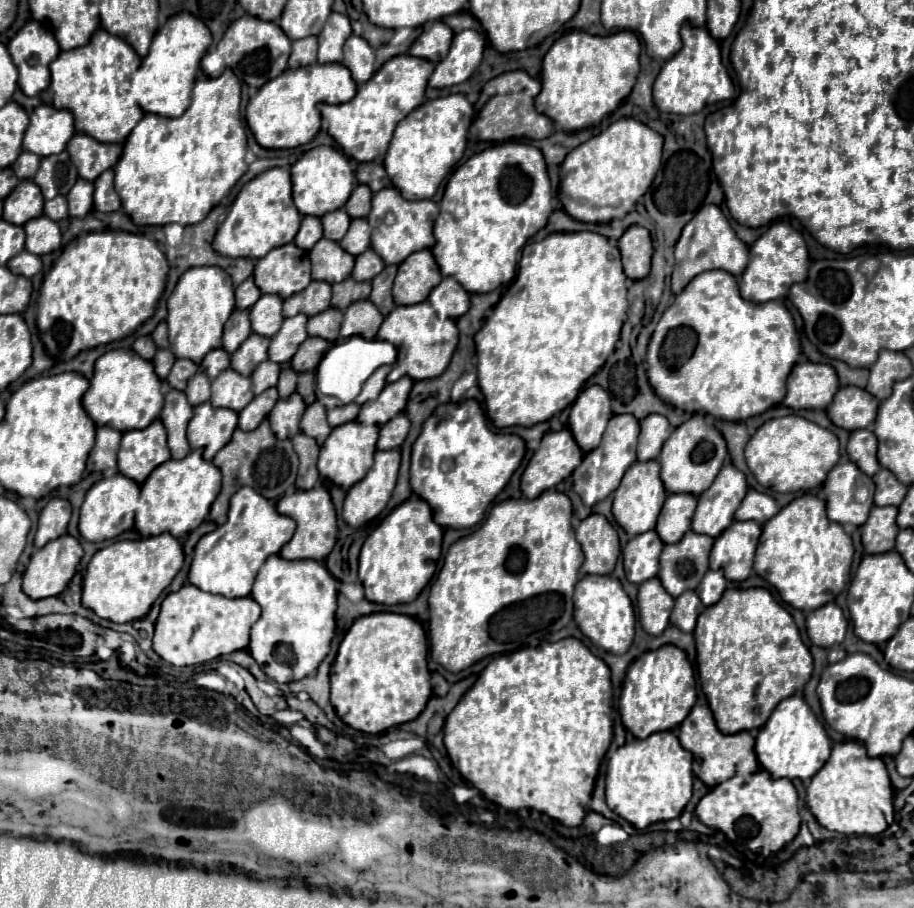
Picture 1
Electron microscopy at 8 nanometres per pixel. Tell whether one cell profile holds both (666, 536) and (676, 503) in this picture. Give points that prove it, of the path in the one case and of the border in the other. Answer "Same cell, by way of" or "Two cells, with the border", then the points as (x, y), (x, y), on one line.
Same cell, by way of (667, 518)

